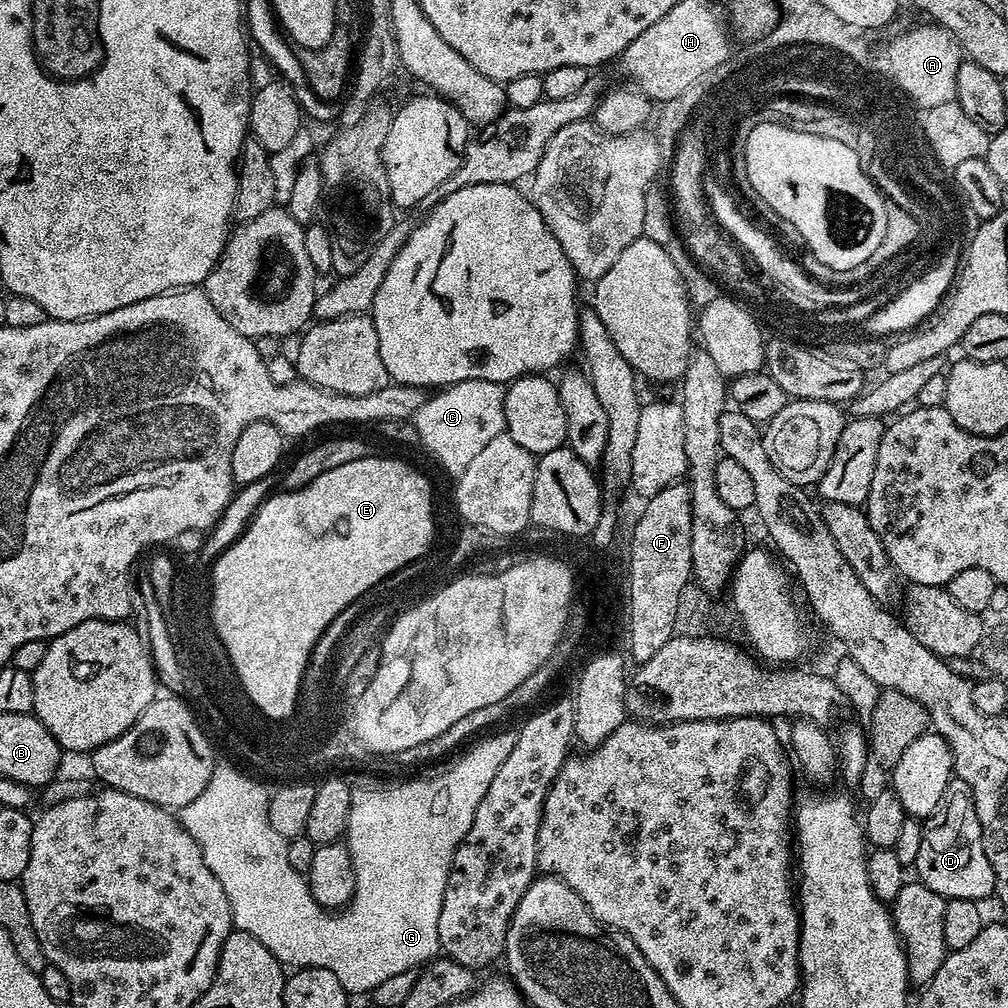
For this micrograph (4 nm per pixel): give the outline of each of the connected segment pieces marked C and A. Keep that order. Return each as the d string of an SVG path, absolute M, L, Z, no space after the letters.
M463 380L439 389L425 399L417 410L414 423L420 435L420 444L452 478L458 478L490 442L490 438L501 435L504 426L505 385L485 380Z
M924 22L921 28L912 28L888 46L890 80L900 87L917 109L927 110L955 101L958 70L962 63L960 43L945 28Z

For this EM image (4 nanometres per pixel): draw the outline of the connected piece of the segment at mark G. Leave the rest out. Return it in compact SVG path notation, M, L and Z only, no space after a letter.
M512 738L479 740L471 745L469 752L461 751L455 757L457 760L433 780L408 780L393 788L357 787L353 791L346 843L354 862L356 889L346 910L323 908L312 897L307 879L295 872L287 861L284 837L279 836L268 821L269 789L264 789L258 781L251 780L251 775L234 765L217 763L210 782L206 782L206 790L182 809L178 819L194 842L198 842L202 858L206 858L206 866L214 878L222 882L222 890L226 890L230 902L232 923L239 931L258 938L281 965L330 970L350 994L371 994L393 974L419 969L441 955L438 914L442 914L442 898L446 894L452 859L470 830L470 822L474 822L478 802L486 798L494 774L498 774L510 750L514 750Z

